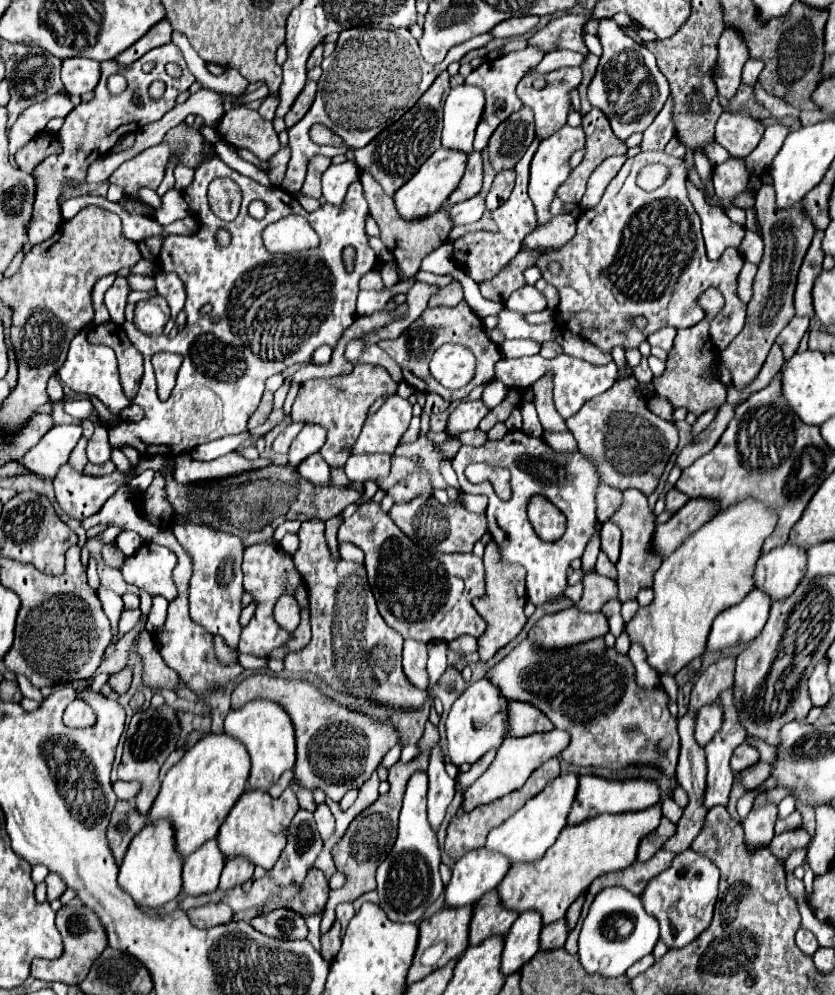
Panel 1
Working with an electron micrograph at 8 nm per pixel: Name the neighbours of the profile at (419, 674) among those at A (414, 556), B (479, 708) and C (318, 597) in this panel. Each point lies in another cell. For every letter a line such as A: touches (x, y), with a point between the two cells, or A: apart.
A: touches (416, 640)
B: apart
C: touches (409, 679)

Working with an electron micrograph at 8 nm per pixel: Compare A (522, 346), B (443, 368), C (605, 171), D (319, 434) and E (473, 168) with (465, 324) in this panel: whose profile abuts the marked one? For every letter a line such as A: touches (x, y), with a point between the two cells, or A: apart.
A: touches (499, 351)
B: touches (444, 385)
C: apart
D: apart
E: apart

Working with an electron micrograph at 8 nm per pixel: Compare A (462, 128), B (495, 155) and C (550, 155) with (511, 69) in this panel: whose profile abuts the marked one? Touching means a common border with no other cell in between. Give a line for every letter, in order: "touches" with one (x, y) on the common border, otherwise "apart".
A: touches (482, 111)
B: touches (499, 124)
C: apart

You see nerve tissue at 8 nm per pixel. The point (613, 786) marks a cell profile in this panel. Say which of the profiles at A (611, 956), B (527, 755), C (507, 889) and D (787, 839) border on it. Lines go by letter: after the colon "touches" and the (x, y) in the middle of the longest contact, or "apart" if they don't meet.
A: apart
B: apart
C: touches (610, 813)
D: apart

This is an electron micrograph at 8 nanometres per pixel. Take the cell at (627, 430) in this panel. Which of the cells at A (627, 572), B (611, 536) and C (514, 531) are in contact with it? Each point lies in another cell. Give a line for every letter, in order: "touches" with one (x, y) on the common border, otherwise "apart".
A: touches (635, 488)
B: apart
C: touches (592, 463)

